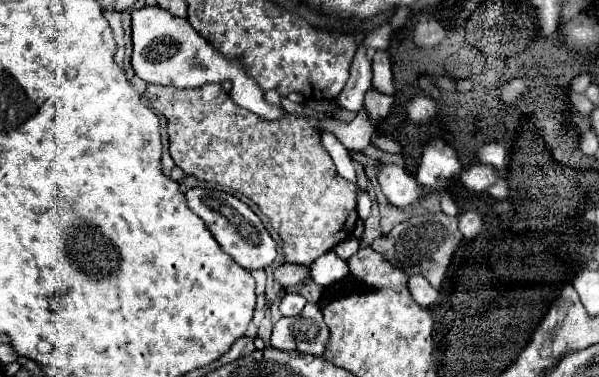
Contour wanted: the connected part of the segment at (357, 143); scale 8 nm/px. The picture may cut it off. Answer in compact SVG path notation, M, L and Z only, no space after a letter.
M361 109L351 123L343 123L337 121L335 117L327 117L319 123L319 129L331 131L347 149L355 149L355 151L371 145L371 137L375 133L375 127L365 109Z

